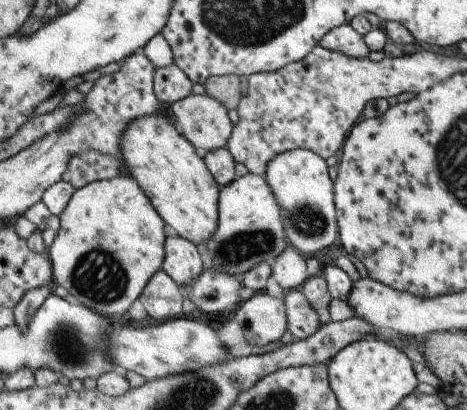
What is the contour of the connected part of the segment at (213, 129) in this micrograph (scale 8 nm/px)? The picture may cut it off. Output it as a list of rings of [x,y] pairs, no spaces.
[[[191,94],[185,99],[176,101],[171,105],[172,111],[177,120],[179,131],[187,136],[187,139],[197,149],[205,149],[205,151],[213,151],[219,148],[227,147],[231,139],[235,123],[229,115],[228,107],[215,99],[209,94]]]

